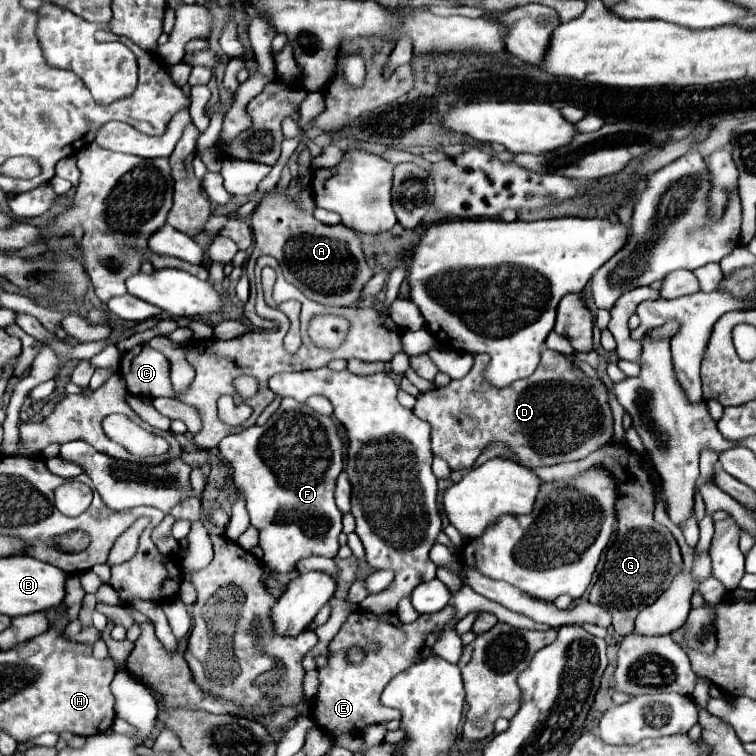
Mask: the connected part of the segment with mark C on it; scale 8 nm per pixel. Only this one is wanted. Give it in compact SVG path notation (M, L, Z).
M136 345L126 351L120 359L120 371L126 381L126 389L134 395L174 397L168 359L148 345Z

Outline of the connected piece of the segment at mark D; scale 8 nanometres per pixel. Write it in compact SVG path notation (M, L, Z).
M544 349L540 365L534 375L516 381L508 387L496 389L484 379L488 365L488 355L474 355L474 365L470 373L458 381L450 381L444 387L438 387L430 393L420 393L416 397L414 415L428 421L432 427L432 453L442 457L450 469L470 469L482 449L492 441L504 441L510 445L514 455L518 455L520 465L534 469L544 465L556 465L564 461L578 461L604 447L612 439L612 411L608 405L608 389L600 379L584 375L572 361L556 351Z

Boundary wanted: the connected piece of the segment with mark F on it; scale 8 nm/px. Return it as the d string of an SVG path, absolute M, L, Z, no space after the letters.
M282 399L278 411L266 425L248 427L242 433L228 435L218 445L220 453L234 467L232 483L246 497L250 523L260 531L260 547L264 551L262 563L272 573L288 575L296 563L310 555L334 557L338 551L338 535L342 533L342 513L334 503L336 477L344 469L344 441L338 435L338 425L332 417L320 413L306 413L296 399Z

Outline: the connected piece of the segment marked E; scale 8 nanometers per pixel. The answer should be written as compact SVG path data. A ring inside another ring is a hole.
M446 605L442 611L430 615L420 615L420 619L414 623L402 623L396 613L376 615L368 611L354 611L328 645L330 661L328 667L320 671L320 687L312 705L312 717L316 717L320 727L328 729L328 733L358 731L366 725L400 719L402 713L398 709L382 705L380 693L392 677L422 661L426 655L436 655L434 643L440 639L442 631L452 619L452 605ZM348 645L360 645L366 651L366 659L360 665L346 661Z

